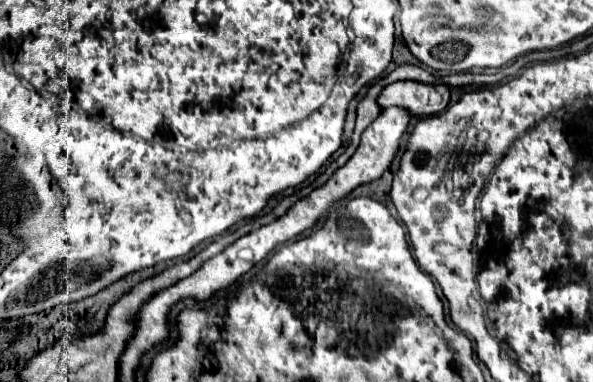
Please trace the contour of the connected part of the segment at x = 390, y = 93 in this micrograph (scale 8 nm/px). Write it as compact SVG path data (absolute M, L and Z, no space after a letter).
M398 80L388 84L378 96L382 108L404 106L412 116L434 116L446 110L450 102L450 86L446 84L422 84L416 80Z

